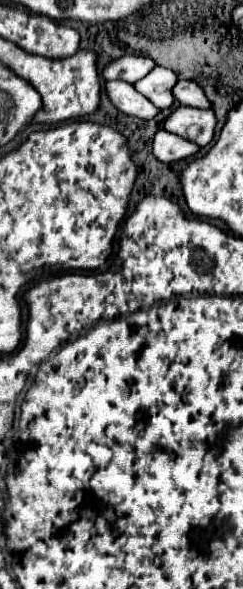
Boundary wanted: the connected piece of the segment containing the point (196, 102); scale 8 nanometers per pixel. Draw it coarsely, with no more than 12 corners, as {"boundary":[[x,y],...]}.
{"boundary":[[177,81],[173,95],[181,105],[211,107],[195,81]]}

